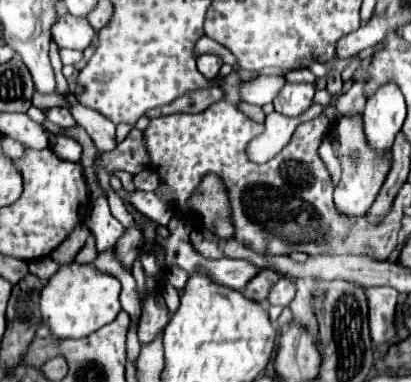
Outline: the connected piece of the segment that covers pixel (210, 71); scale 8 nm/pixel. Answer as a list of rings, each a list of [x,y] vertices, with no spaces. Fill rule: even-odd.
[[[200,55],[196,63],[198,63],[198,71],[206,79],[214,79],[220,73],[220,67],[222,67],[222,61],[216,55]]]

